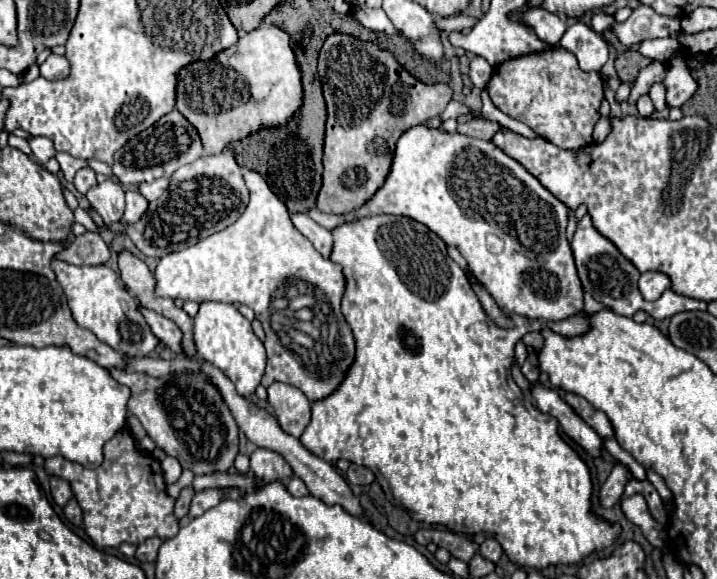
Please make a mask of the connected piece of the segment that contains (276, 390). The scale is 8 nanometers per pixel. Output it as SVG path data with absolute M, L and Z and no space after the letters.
M272 383L268 387L268 403L274 407L276 419L284 433L300 437L310 423L310 401L306 395L286 383Z

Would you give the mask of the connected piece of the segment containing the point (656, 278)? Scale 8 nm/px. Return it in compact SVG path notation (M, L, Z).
M642 273L638 279L638 289L646 301L658 299L668 287L670 279L664 273Z

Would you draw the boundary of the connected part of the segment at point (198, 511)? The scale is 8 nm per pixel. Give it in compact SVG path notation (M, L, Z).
M208 489L202 493L196 493L190 505L190 517L194 519L196 515L202 515L204 511L212 509L214 505L218 505L222 501L222 491L220 489Z

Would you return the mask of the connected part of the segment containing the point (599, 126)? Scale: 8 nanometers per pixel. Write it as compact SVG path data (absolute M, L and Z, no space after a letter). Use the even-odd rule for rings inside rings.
M606 101L602 103L602 111L600 113L602 113L602 117L596 123L596 127L594 127L594 143L602 143L608 137L608 133L610 133L610 121L608 121L610 109L608 109L608 103Z

